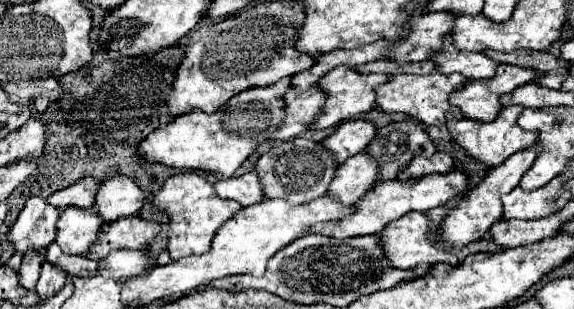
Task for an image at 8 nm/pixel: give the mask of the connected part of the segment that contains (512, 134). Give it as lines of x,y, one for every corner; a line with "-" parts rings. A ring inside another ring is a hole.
507,106
499,118
495,122
489,122
489,124
483,124
483,122
475,122
475,120
469,120
469,118
463,118
463,120
455,120
455,118
447,118
447,130
451,132
451,136
477,160
489,164
491,168
493,166
499,166
503,164
511,154
519,152
519,150
525,150
529,148
531,144
537,142
537,136
535,132
531,130
523,130
519,128
517,124
517,118
519,114
525,110
525,106

